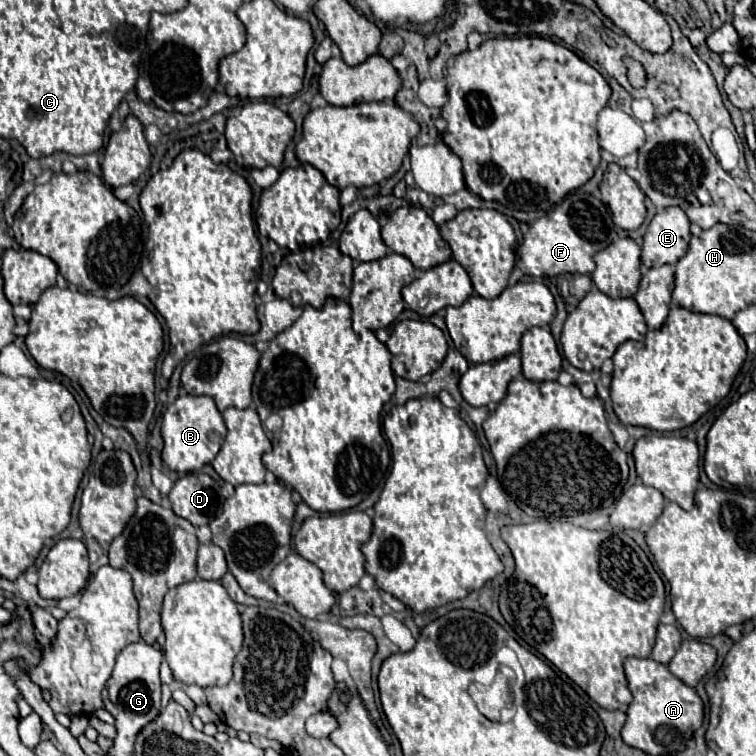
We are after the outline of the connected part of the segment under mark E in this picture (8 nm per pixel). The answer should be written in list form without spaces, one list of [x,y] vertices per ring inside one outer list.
[[[667,207],[657,211],[651,219],[647,233],[643,237],[641,263],[651,267],[661,267],[665,263],[677,263],[689,249],[689,217],[681,207]]]

